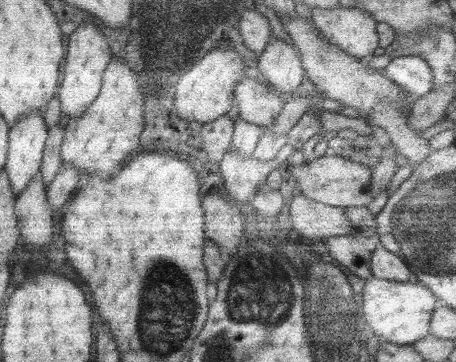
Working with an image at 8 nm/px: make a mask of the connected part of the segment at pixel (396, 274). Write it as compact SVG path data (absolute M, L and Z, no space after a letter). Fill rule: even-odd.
M381 244L372 250L369 258L371 277L392 280L393 282L406 282L410 277L406 263L397 255L386 251Z

